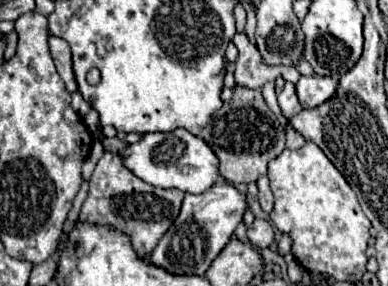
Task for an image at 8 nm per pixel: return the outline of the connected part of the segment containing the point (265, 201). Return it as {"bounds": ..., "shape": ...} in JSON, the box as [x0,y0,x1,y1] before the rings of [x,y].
{"bounds":[257,176,273,214],"shape":[[[267,176],[259,178],[259,180],[257,180],[257,186],[259,186],[259,204],[261,204],[261,208],[263,208],[267,214],[271,214],[271,210],[273,210],[273,194],[271,194],[271,190],[269,190],[269,180],[267,180]]]}

